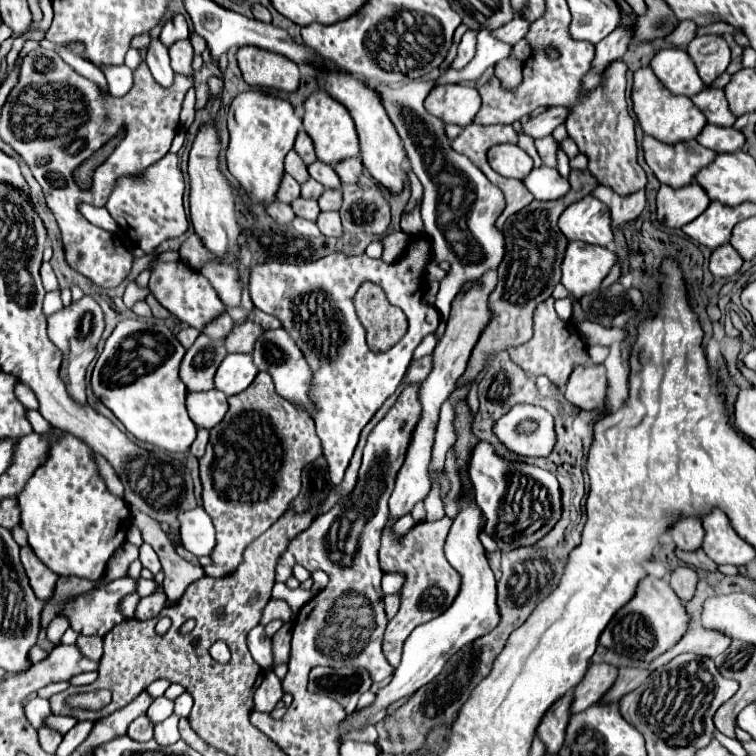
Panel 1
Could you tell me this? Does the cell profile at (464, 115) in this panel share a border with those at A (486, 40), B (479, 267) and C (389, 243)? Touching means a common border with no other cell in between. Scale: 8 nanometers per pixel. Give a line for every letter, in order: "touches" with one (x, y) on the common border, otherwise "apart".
A: touches (455, 82)
B: touches (428, 111)
C: apart

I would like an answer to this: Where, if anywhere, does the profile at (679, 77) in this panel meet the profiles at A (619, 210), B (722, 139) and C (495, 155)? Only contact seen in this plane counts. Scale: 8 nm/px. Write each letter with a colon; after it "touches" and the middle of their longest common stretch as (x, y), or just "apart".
A: apart
B: apart
C: apart

